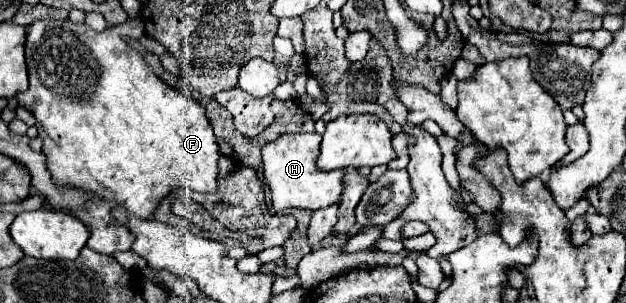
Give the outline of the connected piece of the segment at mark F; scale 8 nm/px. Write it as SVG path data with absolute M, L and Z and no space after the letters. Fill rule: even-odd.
M140 18L128 19L123 25L117 25L113 29L105 29L101 33L89 29L87 25L75 25L69 19L63 19L63 21L39 21L39 23L35 23L33 27L27 29L27 45L25 45L27 71L29 71L29 89L17 95L19 105L25 107L27 111L31 111L35 115L35 119L37 119L37 125L42 127L38 128L39 136L43 140L42 152L47 157L47 167L51 171L53 181L59 187L71 187L71 189L79 187L79 191L85 191L87 195L91 195L91 199L85 201L83 207L79 205L79 207L71 209L71 211L75 213L75 217L85 221L85 225L91 231L87 247L91 247L93 251L103 253L103 255L113 255L117 251L129 251L133 241L135 241L135 237L129 233L129 227L119 223L119 221L115 221L115 217L111 215L115 207L123 207L129 213L139 215L139 217L153 217L153 211L157 209L161 199L167 197L175 187L189 187L193 191L209 191L211 193L211 191L217 189L217 175L219 175L217 161L219 161L221 153L219 153L213 129L211 129L211 125L209 125L209 121L205 117L205 109L193 97L189 97L189 95L185 95L181 91L171 89L159 77L155 77L153 69L145 63L141 53L137 53L133 47L129 47L121 39L121 37L129 37L129 35L141 35L141 37L145 35L145 26Z

